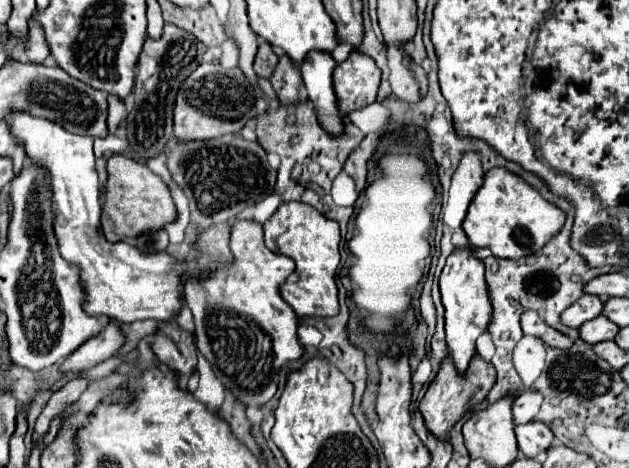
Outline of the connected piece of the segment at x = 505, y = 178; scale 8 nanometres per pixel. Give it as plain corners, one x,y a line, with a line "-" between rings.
491,168
485,172
483,186
469,204
463,230
475,248
489,248
497,258
523,258
539,252
563,224
565,214
547,202
537,190
503,168

